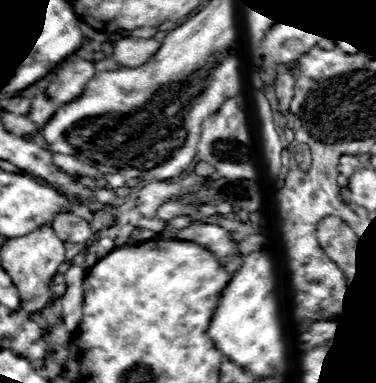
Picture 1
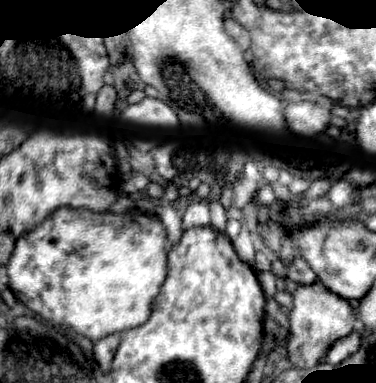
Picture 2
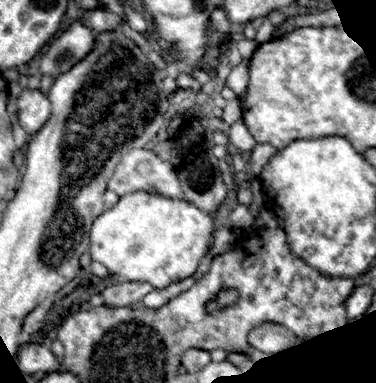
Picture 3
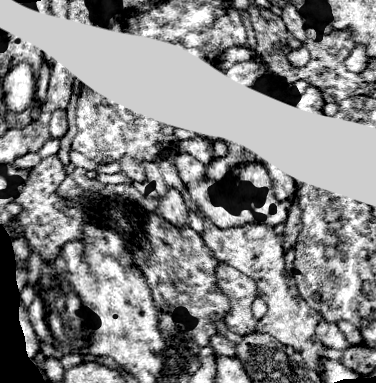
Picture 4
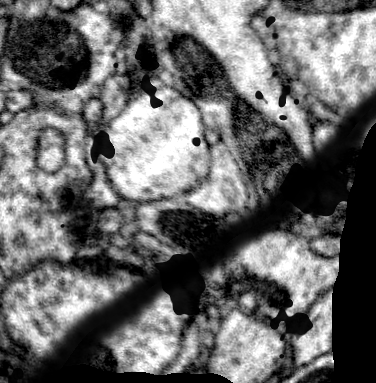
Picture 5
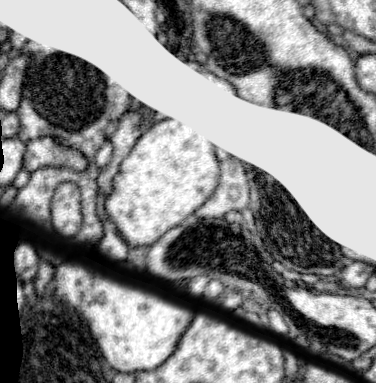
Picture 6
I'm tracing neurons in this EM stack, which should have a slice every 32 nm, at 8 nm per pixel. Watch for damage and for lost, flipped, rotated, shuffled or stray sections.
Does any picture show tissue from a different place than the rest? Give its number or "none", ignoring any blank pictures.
4

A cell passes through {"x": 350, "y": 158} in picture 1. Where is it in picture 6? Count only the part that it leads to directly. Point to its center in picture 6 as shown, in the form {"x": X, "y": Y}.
{"x": 43, "y": 152}

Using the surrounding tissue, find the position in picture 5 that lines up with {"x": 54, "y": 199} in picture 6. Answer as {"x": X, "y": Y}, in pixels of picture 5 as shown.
{"x": 37, "y": 137}

